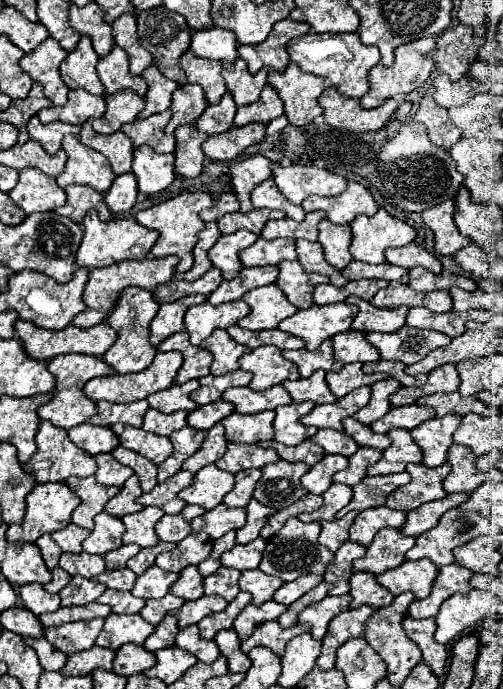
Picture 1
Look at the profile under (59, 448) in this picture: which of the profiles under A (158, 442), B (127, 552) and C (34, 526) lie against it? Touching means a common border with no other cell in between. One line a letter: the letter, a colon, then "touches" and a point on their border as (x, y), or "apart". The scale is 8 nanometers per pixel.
A: apart
B: apart
C: touches (50, 481)

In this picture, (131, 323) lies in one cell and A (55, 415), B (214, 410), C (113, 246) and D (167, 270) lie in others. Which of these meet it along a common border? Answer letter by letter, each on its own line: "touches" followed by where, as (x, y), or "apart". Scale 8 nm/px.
A: touches (108, 364)
B: apart
C: apart
D: touches (121, 294)

